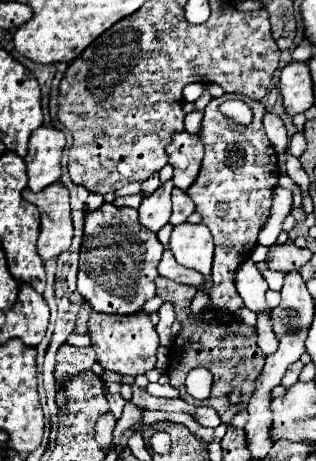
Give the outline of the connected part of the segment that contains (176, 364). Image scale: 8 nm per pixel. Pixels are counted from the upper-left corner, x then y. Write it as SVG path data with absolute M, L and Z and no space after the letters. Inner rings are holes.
M162 276L156 279L155 284L156 295L162 297L162 301L170 301L174 305L176 319L182 323L182 327L192 327L190 335L188 335L188 329L186 329L186 333L182 331L182 335L180 335L180 339L192 339L192 341L178 343L178 351L180 351L180 345L182 345L182 352L176 353L175 351L174 354L179 357L172 357L172 353L170 353L170 365L168 365L170 385L180 391L180 397L184 401L188 401L188 403L192 403L195 406L210 406L214 408L221 421L228 424L232 420L234 413L240 413L240 411L246 409L252 393L256 391L256 381L258 381L258 377L262 373L262 367L264 367L264 361L266 361L266 355L256 345L256 329L244 325L234 315L224 313L224 311L216 311L216 317L212 317L212 313L208 313L208 311L204 311L200 315L194 315L190 311L190 303L192 303L192 299L196 295L196 287L192 287L192 285L175 283ZM218 321L220 321L220 325L214 325ZM238 337L240 337L240 343L236 343ZM194 367L208 367L212 371L214 387L212 387L210 399L198 401L198 399L194 399L194 397L190 397L186 393L184 379L186 379L188 371L194 369ZM234 387L238 387L242 391L242 399L244 399L236 407L232 407L228 399L226 399L230 389L234 389Z

